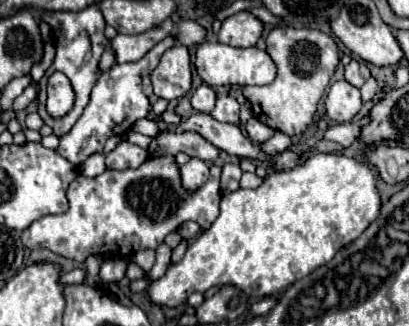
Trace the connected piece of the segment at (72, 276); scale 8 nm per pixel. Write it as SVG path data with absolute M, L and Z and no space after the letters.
M74 269L74 271L64 271L60 281L66 285L66 283L82 283L86 279L86 271L82 269Z

